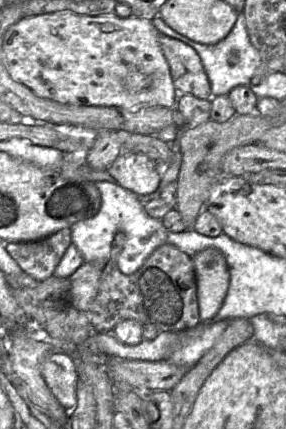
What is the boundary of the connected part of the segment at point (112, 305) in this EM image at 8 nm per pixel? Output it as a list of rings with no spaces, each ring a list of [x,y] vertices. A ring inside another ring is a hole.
[[[164,244],[155,249],[143,265],[131,275],[121,273],[114,262],[105,263],[97,295],[87,314],[94,333],[112,333],[115,326],[125,320],[134,320],[141,325],[154,325],[159,332],[181,333],[198,326],[201,320],[192,257],[171,244]]]

